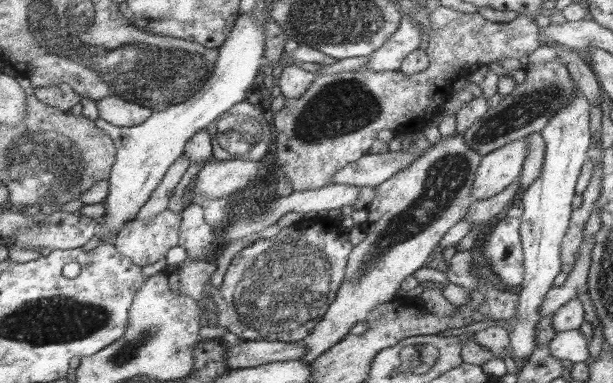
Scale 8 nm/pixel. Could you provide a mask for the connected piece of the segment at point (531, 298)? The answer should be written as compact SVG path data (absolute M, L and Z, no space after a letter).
M576 90L576 97L569 99L568 104L566 102L564 108L549 120L540 133L546 144L543 170L541 170L539 178L518 197L523 203L523 216L520 218L520 238L523 240L525 273L521 290L516 292L519 294L519 306L517 311L515 311L515 316L513 316L516 322L512 325L513 331L511 333L507 329L492 326L479 330L473 335L477 344L488 349L495 356L500 356L500 358L511 356L518 365L521 364L520 360L529 362L529 358L531 358L531 354L533 354L533 350L536 348L536 330L537 326L539 326L540 318L543 317L540 316L541 306L544 305L546 297L552 291L553 280L563 270L561 248L563 247L564 238L567 236L568 228L571 225L573 214L572 200L576 194L575 186L577 178L579 178L579 172L589 162L587 150L589 150L589 144L591 144L591 130L589 130L588 98L580 90L578 93Z

